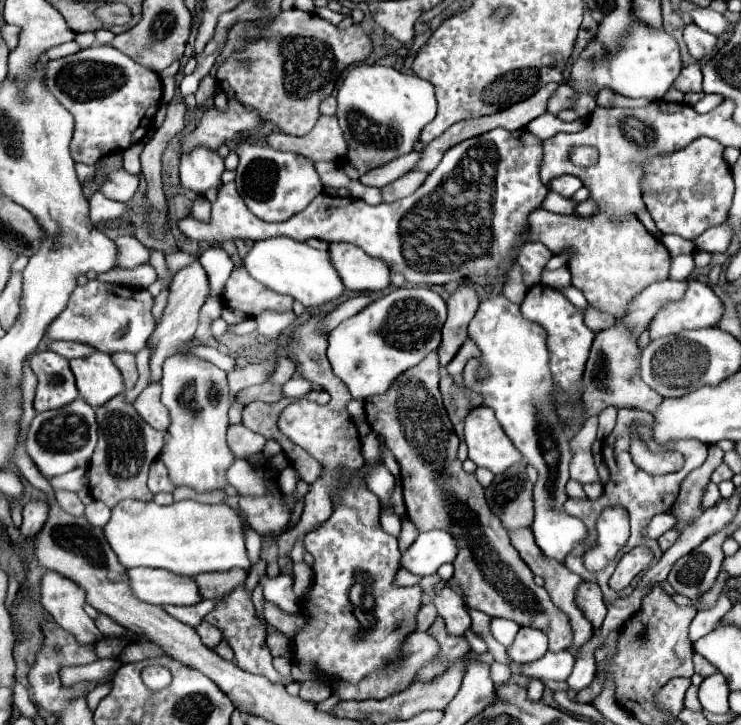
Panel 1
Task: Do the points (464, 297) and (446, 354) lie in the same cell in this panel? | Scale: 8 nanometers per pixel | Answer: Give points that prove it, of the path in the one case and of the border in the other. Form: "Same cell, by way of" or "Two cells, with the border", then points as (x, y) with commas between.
Same cell, by way of (459, 308)

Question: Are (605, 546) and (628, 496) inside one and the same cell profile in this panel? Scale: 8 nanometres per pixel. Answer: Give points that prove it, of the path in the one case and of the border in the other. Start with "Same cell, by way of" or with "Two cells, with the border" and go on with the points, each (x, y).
Two cells, with the border (596, 523), (605, 508), (611, 506), (622, 506), (625, 508), (630, 516), (631, 535), (626, 546), (622, 549)

